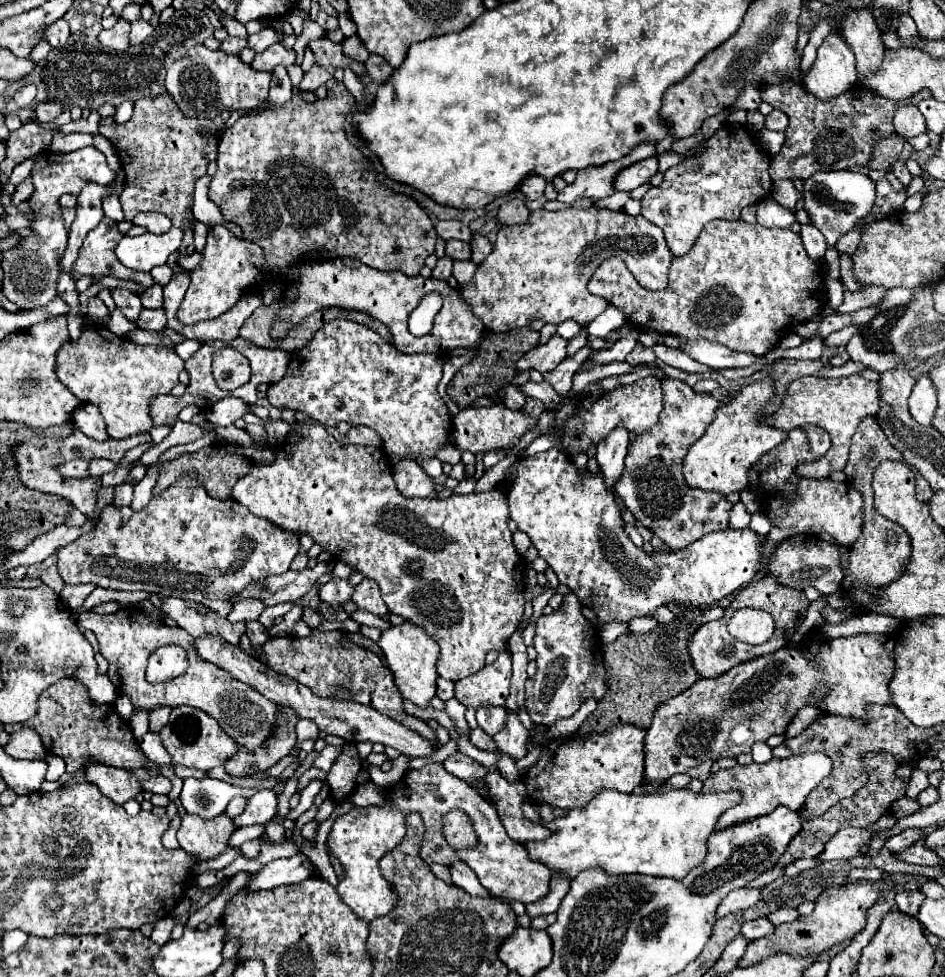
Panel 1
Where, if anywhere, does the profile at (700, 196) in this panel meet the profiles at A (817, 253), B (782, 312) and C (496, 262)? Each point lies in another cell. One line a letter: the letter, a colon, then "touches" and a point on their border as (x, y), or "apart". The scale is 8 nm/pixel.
A: apart
B: touches (702, 230)
C: touches (661, 230)

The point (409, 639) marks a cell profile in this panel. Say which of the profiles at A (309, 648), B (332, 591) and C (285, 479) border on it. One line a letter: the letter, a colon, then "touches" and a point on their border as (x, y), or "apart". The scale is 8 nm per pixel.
A: touches (395, 683)
B: apart
C: touches (431, 638)

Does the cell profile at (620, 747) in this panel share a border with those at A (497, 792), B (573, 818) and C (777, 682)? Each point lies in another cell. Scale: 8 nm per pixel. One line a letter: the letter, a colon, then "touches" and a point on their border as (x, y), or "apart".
A: touches (526, 788)
B: touches (600, 792)
C: touches (643, 755)

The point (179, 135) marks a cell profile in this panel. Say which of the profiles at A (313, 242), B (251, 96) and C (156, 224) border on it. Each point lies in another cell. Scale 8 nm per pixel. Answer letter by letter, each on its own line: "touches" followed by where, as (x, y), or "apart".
A: touches (217, 144)
B: touches (183, 112)
C: touches (157, 212)

